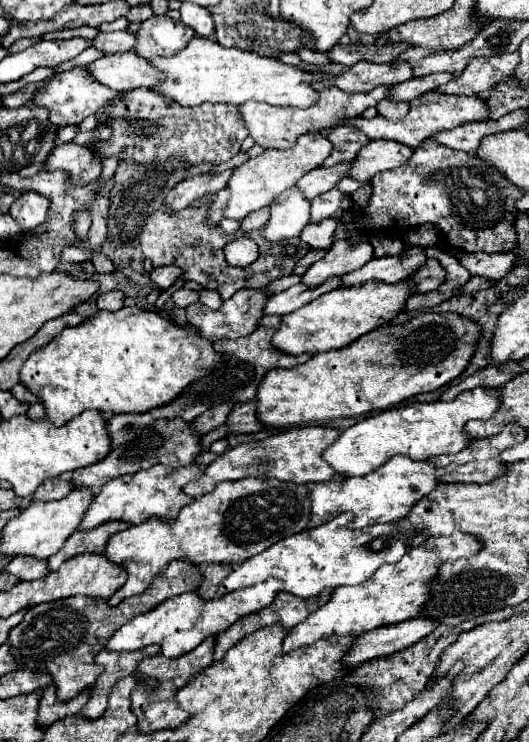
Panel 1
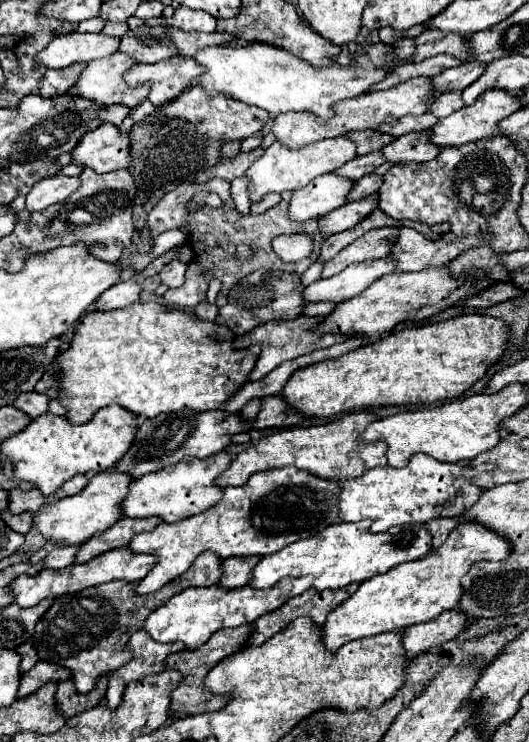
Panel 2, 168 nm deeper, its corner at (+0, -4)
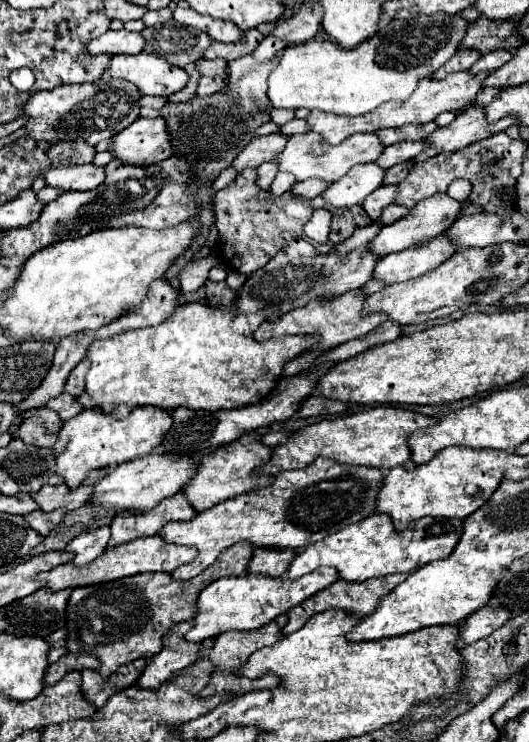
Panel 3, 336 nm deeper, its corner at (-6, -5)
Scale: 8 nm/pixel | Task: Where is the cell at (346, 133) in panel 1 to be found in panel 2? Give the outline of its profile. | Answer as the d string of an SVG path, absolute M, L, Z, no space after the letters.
M365 129L365 131L357 131L357 133L347 133L347 137L351 141L355 141L359 155L379 151L383 147L383 143L387 145L393 139L389 133L383 133L383 131L377 131L377 129Z

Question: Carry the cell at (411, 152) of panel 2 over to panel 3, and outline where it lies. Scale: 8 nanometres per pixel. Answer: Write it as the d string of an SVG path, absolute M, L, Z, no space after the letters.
M475 104L475 106L469 106L463 112L459 112L459 116L449 126L437 128L429 136L429 142L433 148L439 148L443 152L453 152L453 150L465 148L473 142L485 140L497 132L505 132L511 126L513 126L513 122L509 122L509 118L501 118L501 122L493 122L493 126L489 126L485 122L483 106Z

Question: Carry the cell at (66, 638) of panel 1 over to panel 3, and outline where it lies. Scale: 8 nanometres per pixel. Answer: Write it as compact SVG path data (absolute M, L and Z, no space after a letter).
M239 542L227 548L205 572L191 580L173 580L167 572L147 572L129 578L121 578L107 584L75 588L67 606L67 648L69 652L93 654L101 660L99 674L109 678L119 666L137 658L151 658L161 650L163 636L177 624L191 620L197 614L199 592L209 584L247 572L253 558L253 546Z

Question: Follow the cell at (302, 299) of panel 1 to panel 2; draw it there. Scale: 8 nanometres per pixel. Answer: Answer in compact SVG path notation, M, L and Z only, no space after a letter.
M389 259L379 261L367 261L367 263L355 263L337 273L329 279L319 279L311 283L303 291L303 299L307 303L319 303L319 301L331 301L341 303L347 299L353 299L363 289L367 289L375 279L387 275L393 271L393 263Z

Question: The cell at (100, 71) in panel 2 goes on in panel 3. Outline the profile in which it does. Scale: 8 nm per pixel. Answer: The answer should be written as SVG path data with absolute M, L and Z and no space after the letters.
M127 54L113 56L109 68L111 78L123 78L133 82L141 94L175 94L187 86L189 74L153 54Z

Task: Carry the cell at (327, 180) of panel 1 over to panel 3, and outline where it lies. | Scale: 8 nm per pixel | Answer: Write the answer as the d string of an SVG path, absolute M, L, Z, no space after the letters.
M417 140L417 142L397 142L397 144L391 144L383 150L383 154L379 156L377 164L379 166L385 166L385 168L391 168L399 162L405 162L405 160L411 160L415 156L419 156L421 152L425 150L425 140Z

